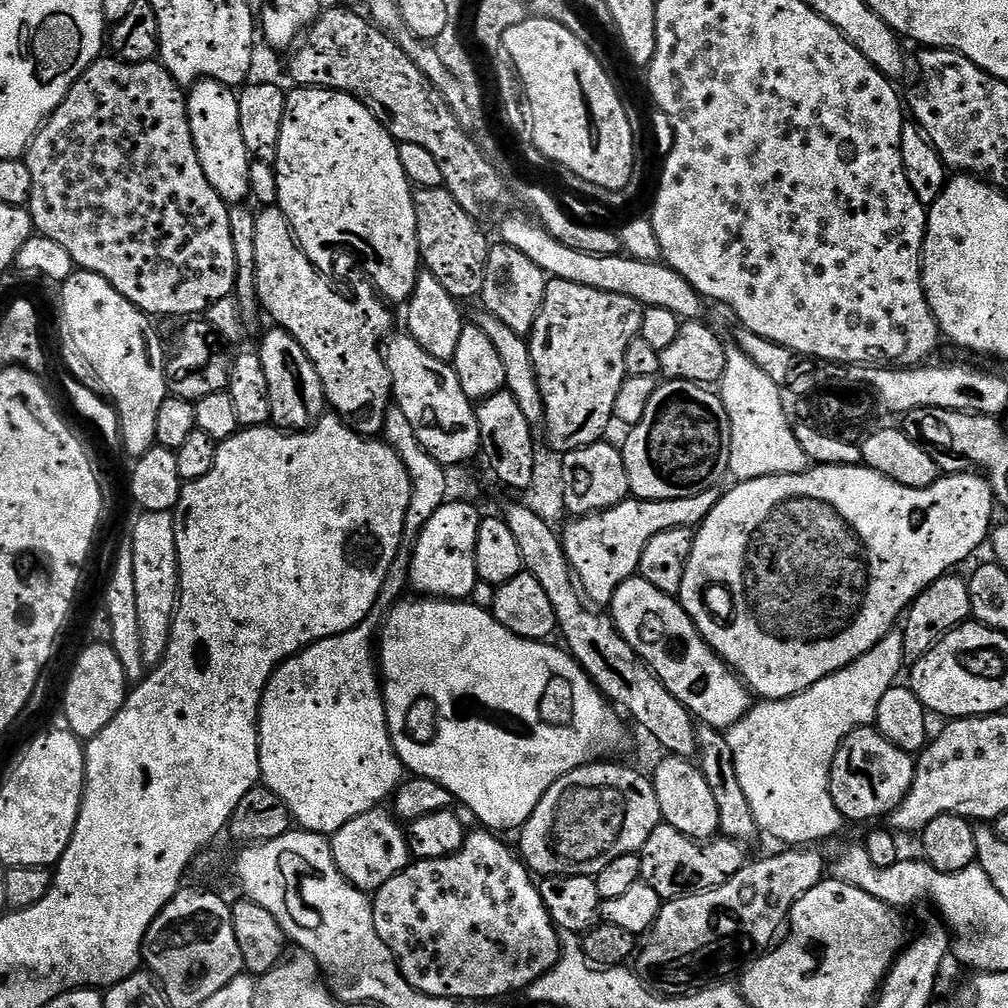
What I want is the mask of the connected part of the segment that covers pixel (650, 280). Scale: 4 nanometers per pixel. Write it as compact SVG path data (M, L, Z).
M508 220L500 228L499 239L514 246L514 250L522 250L522 254L526 254L534 266L542 269L545 276L578 282L578 286L591 286L593 290L606 290L606 294L626 294L626 298L634 298L645 308L670 310L681 321L698 320L705 315L706 304L700 293L690 286L690 282L686 282L686 278L682 278L682 274L667 264L655 260L635 260L623 254L603 256L570 250L570 246L562 246L562 242L555 240L544 228L532 224L524 220Z

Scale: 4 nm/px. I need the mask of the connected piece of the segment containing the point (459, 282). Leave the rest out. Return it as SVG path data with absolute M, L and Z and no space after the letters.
M416 188L412 194L414 214L418 226L418 246L420 247L421 265L443 288L450 290L455 300L467 302L476 300L482 290L482 282L486 278L486 258L490 247L490 239L480 229L480 220L471 216L443 188Z

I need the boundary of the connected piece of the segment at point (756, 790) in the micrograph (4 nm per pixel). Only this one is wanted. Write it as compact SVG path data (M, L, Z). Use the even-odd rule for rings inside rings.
M893 630L891 632L888 632L886 634L886 638L882 638L882 642L878 642L876 646L872 650L866 650L866 654L862 654L862 658L858 658L854 662L850 662L850 666L846 666L842 670L838 670L834 674L830 674L826 678L822 678L822 682L814 682L814 686L810 686L806 690L802 690L798 694L794 694L790 698L786 698L785 700L765 700L761 699L759 702L753 703L753 706L751 710L748 711L748 713L745 714L745 716L738 721L736 725L733 726L733 728L727 729L726 735L729 740L731 753L733 755L734 760L734 767L737 770L738 774L738 781L739 785L742 786L742 791L744 794L746 794L746 799L748 803L750 804L750 810L753 811L753 816L756 819L757 826L759 828L759 831L763 833L765 836L773 836L776 840L781 840L781 845L784 846L816 846L819 845L819 840L828 840L831 838L831 836L836 836L839 834L840 831L843 830L844 827L846 827L846 821L844 816L841 814L841 812L838 810L838 806L834 806L834 798L832 797L832 767L834 766L834 758L838 754L838 750L842 746L842 742L844 739L847 738L847 736L854 731L855 728L867 728L869 726L875 725L876 723L876 715L878 714L878 702L882 702L882 698L884 695L886 695L886 690L890 690L899 680L896 680L900 676L900 671L903 670L905 664L906 668L906 657L904 654L904 633L900 630Z

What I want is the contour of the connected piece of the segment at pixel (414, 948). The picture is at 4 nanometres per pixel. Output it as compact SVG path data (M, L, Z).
M491 830L469 831L464 837L464 845L453 856L438 858L437 860L416 860L403 868L390 882L383 884L371 897L374 926L378 926L378 938L386 942L390 954L398 962L406 982L414 986L414 990L422 990L422 994L430 994L434 998L446 998L463 1002L463 1000L496 1000L499 996L508 996L511 992L527 990L538 978L545 976L560 960L560 938L558 929L552 923L550 914L542 902L542 894L534 879L533 873L524 862L503 844L501 837Z

